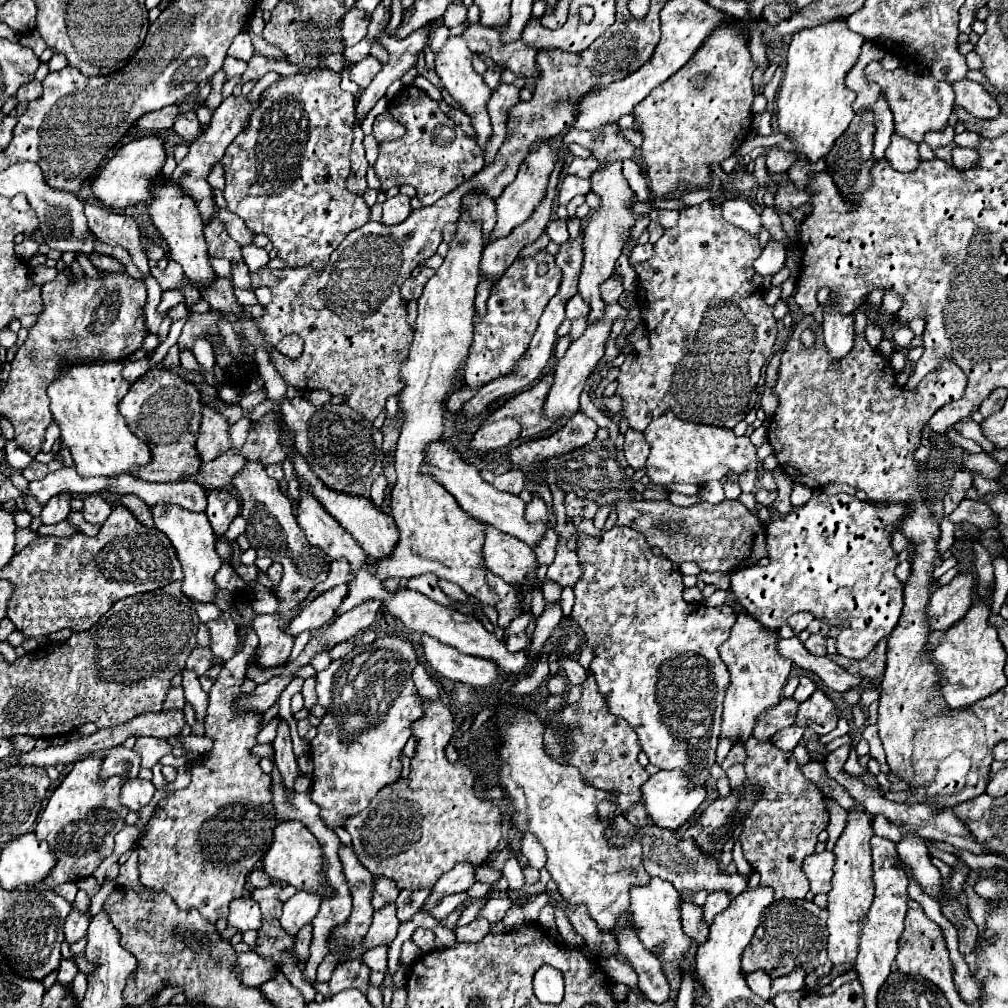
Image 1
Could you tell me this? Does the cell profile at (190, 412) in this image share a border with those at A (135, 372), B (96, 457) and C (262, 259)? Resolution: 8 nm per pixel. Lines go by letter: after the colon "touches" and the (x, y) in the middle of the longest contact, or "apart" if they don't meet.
A: touches (140, 376)
B: touches (132, 431)
C: apart

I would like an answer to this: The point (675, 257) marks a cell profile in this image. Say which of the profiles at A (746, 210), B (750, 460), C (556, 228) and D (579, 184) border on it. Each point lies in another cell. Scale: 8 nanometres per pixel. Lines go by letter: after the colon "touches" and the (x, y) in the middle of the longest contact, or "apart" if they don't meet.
A: touches (734, 224)
B: touches (687, 421)
C: apart
D: apart

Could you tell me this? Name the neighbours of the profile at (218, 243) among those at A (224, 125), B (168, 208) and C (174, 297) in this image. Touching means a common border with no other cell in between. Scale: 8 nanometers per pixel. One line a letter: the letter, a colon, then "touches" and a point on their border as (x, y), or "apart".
A: touches (210, 220)
B: touches (205, 241)
C: apart

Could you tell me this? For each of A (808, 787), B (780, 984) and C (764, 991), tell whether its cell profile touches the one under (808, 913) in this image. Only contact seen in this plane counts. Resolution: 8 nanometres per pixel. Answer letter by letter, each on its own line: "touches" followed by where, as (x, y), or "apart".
A: touches (789, 899)
B: touches (791, 971)
C: touches (763, 970)

